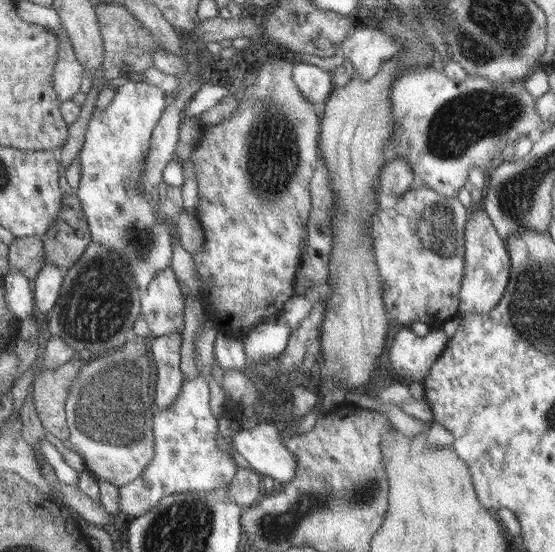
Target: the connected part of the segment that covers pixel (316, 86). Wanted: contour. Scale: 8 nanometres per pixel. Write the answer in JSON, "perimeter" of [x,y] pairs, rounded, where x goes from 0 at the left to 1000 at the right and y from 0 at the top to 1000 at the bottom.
{"perimeter":[[[533,114],[532,150],[560,187],[586,185],[598,163],[598,132],[569,118]]]}

